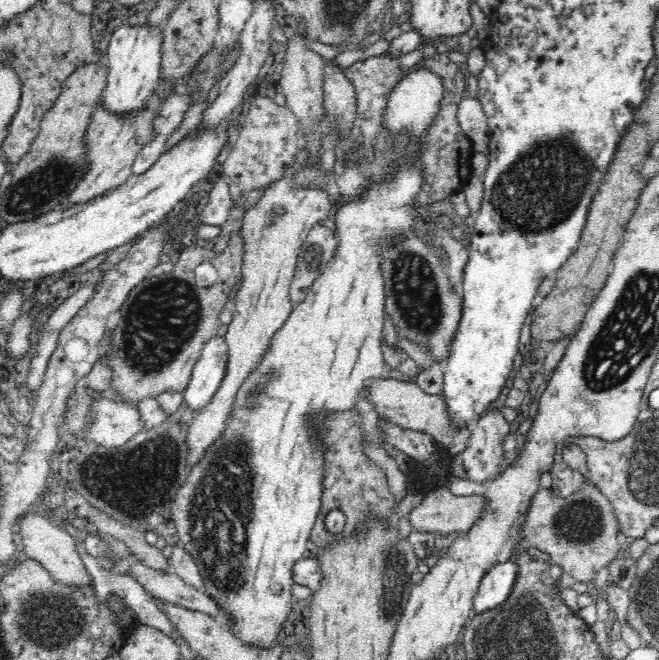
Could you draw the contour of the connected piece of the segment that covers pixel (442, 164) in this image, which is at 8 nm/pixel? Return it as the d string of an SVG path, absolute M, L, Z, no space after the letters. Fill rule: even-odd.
M428 45L423 50L422 59L413 67L404 70L400 68L398 58L389 58L386 54L358 60L344 69L340 67L340 71L352 83L356 97L356 118L352 119L349 125L334 119L328 126L331 136L335 136L331 177L338 193L342 193L345 199L356 199L366 190L373 189L374 185L392 184L397 180L402 164L407 168L418 169L418 173L422 175L418 191L415 192L414 198L410 198L410 205L419 209L428 202L453 196L462 190L463 185L471 177L471 158L474 153L472 141L462 130L457 119L458 103L467 92L464 87L465 77L456 67L456 60L450 60L446 49L441 45L437 45L438 52L434 50L434 45ZM418 67L424 67L442 79L444 92L438 104L438 112L418 136L413 136L407 130L390 131L388 125L383 124L390 93L408 73Z

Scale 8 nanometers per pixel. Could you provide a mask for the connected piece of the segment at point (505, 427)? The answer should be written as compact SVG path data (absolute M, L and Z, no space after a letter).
M490 404L472 426L469 445L461 453L452 456L452 474L479 483L496 478L502 471L502 461L508 459L502 446L505 437L510 433L509 426L510 423L500 414L500 410Z

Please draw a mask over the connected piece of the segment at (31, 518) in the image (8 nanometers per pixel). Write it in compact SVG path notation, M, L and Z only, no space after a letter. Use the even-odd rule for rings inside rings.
M32 512L26 514L26 518L17 524L16 532L20 533L27 558L40 563L54 581L70 586L93 588L92 575L80 560L74 538L59 526L59 522L55 522L51 518L42 518Z

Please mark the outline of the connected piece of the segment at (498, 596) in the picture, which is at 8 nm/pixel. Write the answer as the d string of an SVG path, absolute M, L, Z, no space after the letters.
M514 560L493 566L480 581L473 598L473 614L499 607L510 596L517 581L519 566Z

